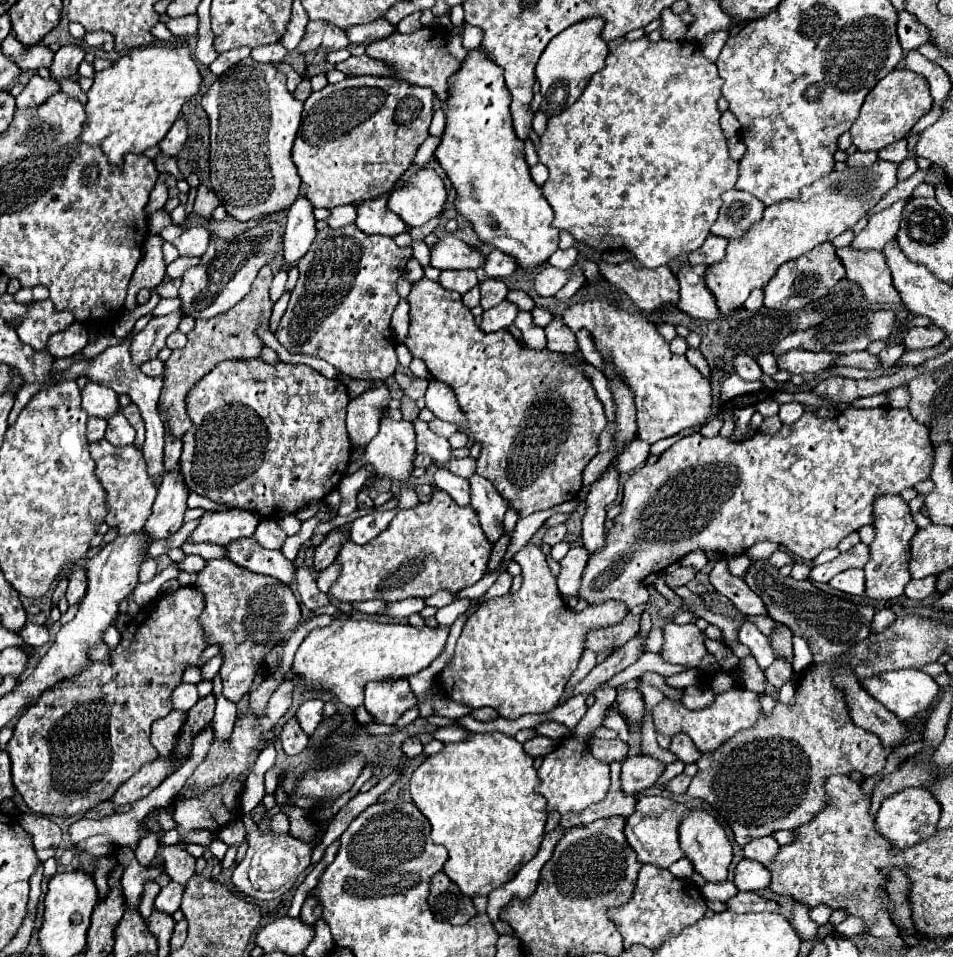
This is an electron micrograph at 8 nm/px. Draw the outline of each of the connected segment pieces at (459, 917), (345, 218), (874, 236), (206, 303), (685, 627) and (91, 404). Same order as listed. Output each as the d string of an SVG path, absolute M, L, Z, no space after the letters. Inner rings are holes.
M437 872L431 878L427 902L429 902L433 916L441 922L465 924L467 920L471 920L477 914L471 898L463 896L457 890L457 884L451 878L447 878L445 872Z
M353 204L339 206L339 208L331 210L331 216L327 218L327 224L331 228L343 228L343 226L353 224L355 218L357 218L357 206L353 206Z
M899 200L899 202L891 204L889 208L869 216L869 224L865 226L865 230L861 230L857 234L851 248L861 250L861 252L865 252L865 250L883 252L883 248L897 238L899 222L901 222L901 210L905 204L907 204L905 200Z
M227 216L227 220L217 222L213 218L209 220L193 220L203 224L207 230L215 232L217 236L217 254L207 266L195 266L189 268L183 274L183 284L179 288L181 308L187 316L193 318L211 318L225 310L229 310L235 302L239 302L249 290L253 280L257 278L261 266L269 264L279 252L281 252L281 234L283 224L279 220L261 218L257 222L251 222L249 228L245 222L237 222L235 218Z
M669 620L663 626L663 648L659 654L665 662L697 668L705 654L705 634L695 624L673 624Z
M89 382L81 392L81 406L87 410L87 414L103 420L121 412L119 394L105 386L97 386L93 382Z

